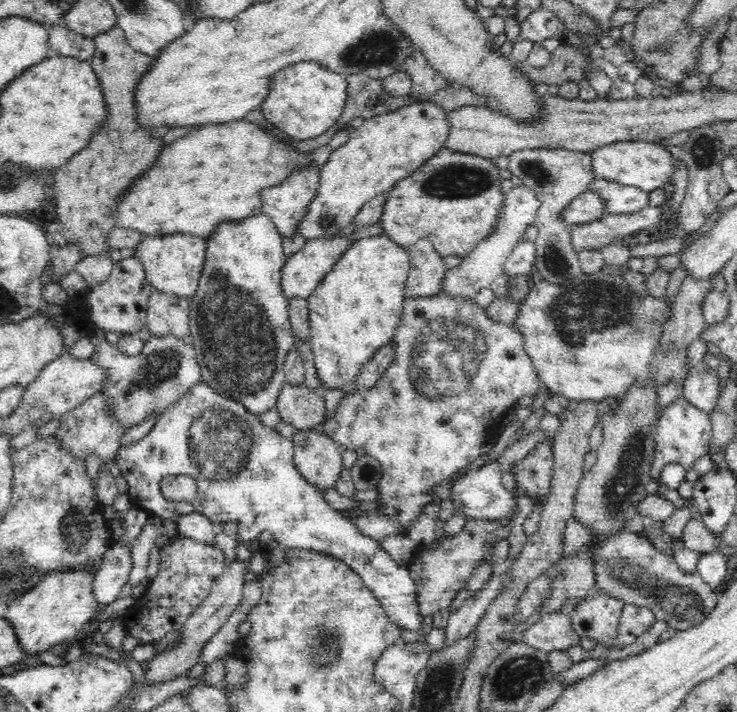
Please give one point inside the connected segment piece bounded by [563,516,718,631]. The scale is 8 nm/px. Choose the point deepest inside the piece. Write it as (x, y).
(627, 566)

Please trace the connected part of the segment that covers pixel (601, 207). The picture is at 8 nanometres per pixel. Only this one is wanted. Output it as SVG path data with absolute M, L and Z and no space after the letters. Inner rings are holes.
M588 190L572 200L562 210L562 217L569 225L582 226L582 224L590 224L590 222L602 218L602 214L606 213L606 203L602 201L602 197L592 190Z

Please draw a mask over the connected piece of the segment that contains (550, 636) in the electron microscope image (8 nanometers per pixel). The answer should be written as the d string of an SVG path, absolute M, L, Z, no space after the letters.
M568 610L543 613L541 619L525 630L520 638L528 646L547 653L566 651L570 646L578 646L581 639L574 635Z

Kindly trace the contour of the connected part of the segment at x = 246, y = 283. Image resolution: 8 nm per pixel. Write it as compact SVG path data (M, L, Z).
M255 214L250 218L240 220L240 222L220 222L220 226L206 238L206 260L202 266L202 274L198 280L196 294L189 299L190 303L190 326L188 340L194 345L196 358L200 362L203 382L218 394L234 401L242 402L246 410L252 414L262 416L262 414L277 409L277 401L285 383L284 364L290 348L296 343L296 335L292 331L289 317L289 300L282 293L282 266L286 264L286 256L282 253L282 235L278 232L276 225L267 214Z

